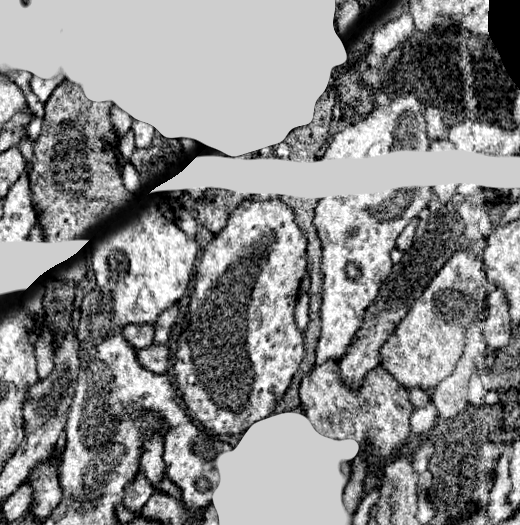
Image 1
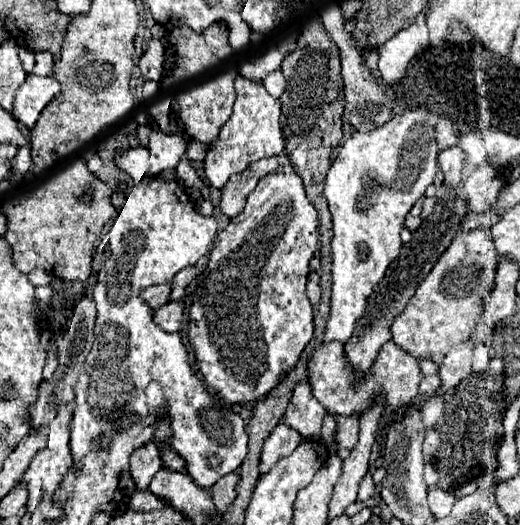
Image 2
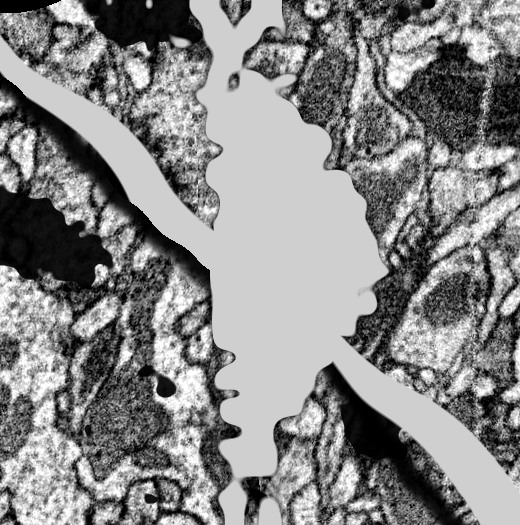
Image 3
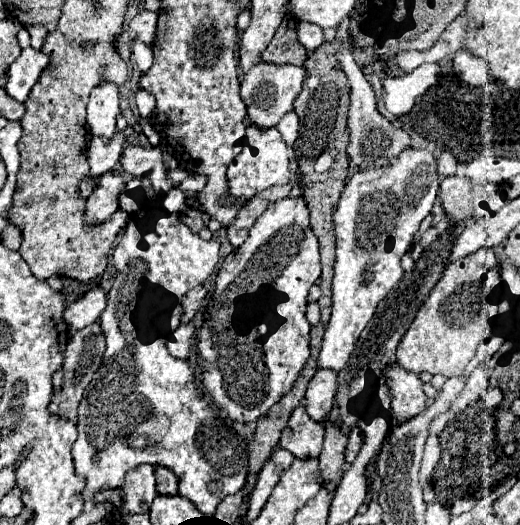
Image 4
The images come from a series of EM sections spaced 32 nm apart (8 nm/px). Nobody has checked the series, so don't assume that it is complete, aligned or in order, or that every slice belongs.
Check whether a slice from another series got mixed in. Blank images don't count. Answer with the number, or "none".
none

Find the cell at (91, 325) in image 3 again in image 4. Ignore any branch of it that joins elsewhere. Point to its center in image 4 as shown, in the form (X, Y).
(85, 311)

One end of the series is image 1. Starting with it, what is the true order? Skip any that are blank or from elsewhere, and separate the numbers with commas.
1, 2, 4, 3

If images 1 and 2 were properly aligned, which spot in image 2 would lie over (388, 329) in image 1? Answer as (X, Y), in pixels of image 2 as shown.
(398, 308)

